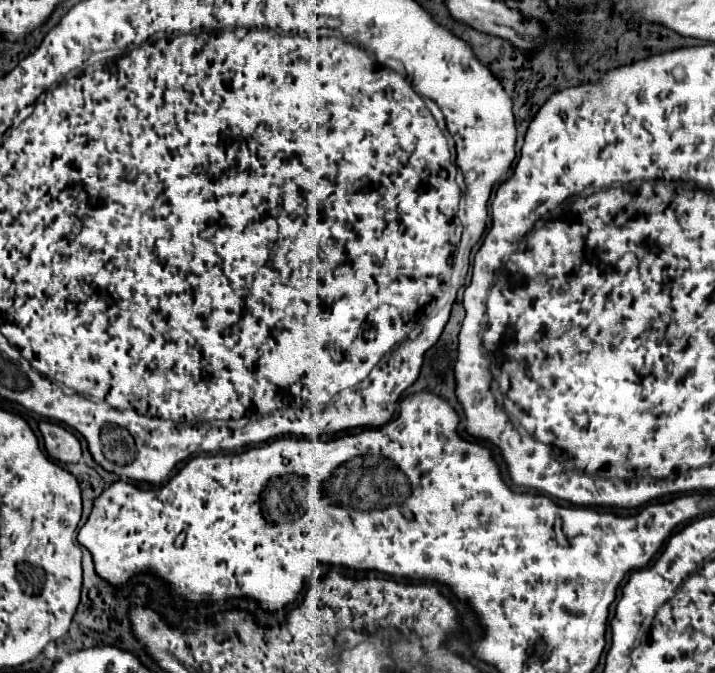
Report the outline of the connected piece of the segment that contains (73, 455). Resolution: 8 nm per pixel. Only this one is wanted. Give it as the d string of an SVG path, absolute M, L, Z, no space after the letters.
M40 422L38 428L44 438L44 448L51 459L70 464L76 463L82 458L80 442L72 432L68 432L66 428L62 428L58 424L52 424L52 422Z

